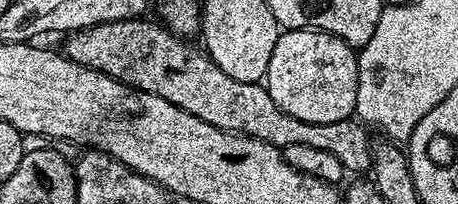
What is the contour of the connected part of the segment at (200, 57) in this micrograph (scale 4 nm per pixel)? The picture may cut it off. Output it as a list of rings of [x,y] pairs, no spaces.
[[[147,20],[114,21],[78,30],[66,38],[65,55],[70,61],[101,71],[149,95],[169,99],[173,107],[181,107],[181,111],[189,111],[189,115],[197,115],[197,119],[205,119],[205,123],[218,129],[243,133],[280,147],[289,143],[306,143],[309,147],[337,155],[344,170],[348,174],[355,173],[351,175],[363,175],[370,170],[373,137],[362,121],[305,123],[293,119],[289,111],[281,111],[281,107],[273,103],[269,91],[262,84],[229,79],[229,75],[225,75],[225,71],[221,71],[221,67],[217,67],[215,60],[208,57],[198,44],[191,45],[195,43],[172,33],[158,20]]]

